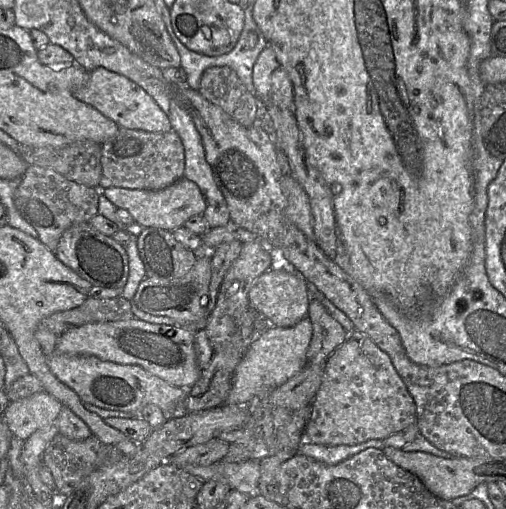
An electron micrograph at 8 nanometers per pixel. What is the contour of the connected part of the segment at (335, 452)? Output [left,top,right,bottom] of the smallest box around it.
[299,439,386,465]

